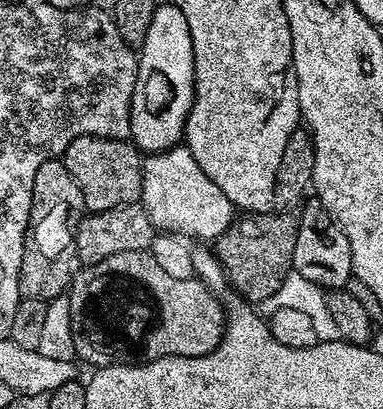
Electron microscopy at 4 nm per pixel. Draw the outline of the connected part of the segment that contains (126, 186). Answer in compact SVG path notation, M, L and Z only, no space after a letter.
M85 135L70 142L60 158L68 173L72 173L76 185L80 185L87 212L107 211L141 200L144 155L133 142Z

